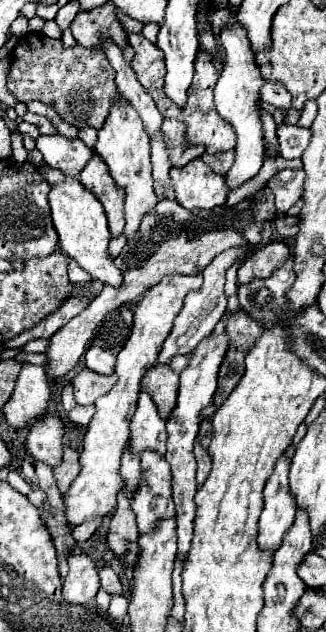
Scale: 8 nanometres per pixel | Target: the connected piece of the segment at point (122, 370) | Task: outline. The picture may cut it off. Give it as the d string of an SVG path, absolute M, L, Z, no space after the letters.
M197 269L197 275L187 275L187 277L173 275L173 277L167 277L163 283L151 287L145 293L145 297L139 301L139 305L135 309L131 337L125 343L125 347L121 349L121 353L117 355L115 373L119 375L119 381L105 397L99 397L95 401L97 413L93 415L93 419L87 427L85 441L83 441L83 453L79 455L81 471L79 471L75 483L65 493L65 501L67 501L65 517L67 517L69 525L75 527L89 517L107 515L115 507L117 493L123 489L123 483L119 477L121 453L129 439L129 423L131 423L131 417L137 407L141 377L151 365L155 365L157 355L161 353L161 343L167 339L169 331L173 329L173 321L183 307L185 295L191 291L197 291L201 287L201 283L203 283L203 277L201 277L199 269Z

